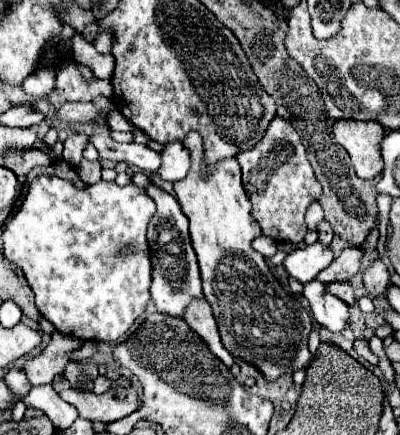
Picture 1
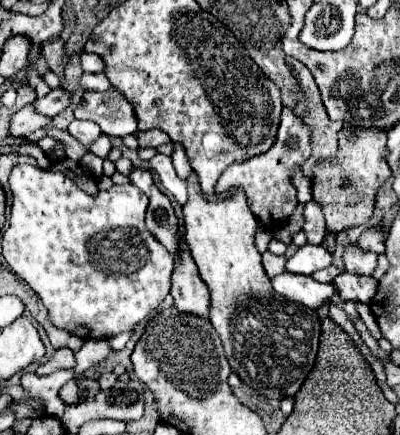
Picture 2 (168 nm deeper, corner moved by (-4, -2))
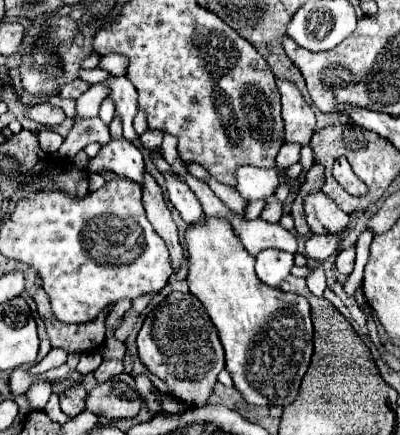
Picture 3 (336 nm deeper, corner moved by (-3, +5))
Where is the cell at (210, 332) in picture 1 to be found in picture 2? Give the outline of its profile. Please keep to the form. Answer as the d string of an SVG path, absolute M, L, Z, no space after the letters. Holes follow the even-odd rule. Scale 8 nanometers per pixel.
M179 233L179 261L175 263L171 273L171 297L175 299L175 307L179 311L209 319L207 285L201 281L197 265L181 233Z

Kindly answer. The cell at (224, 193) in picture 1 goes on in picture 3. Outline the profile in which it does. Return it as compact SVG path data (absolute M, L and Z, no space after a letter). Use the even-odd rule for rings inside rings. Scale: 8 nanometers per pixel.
M204 218L188 226L184 234L188 250L188 286L190 292L204 304L210 320L218 328L220 342L226 352L226 370L232 374L236 388L242 396L256 406L288 406L294 402L302 376L308 370L312 358L312 318L310 304L302 296L296 300L294 294L282 292L262 284L254 272L254 258L242 246L238 234L234 232L228 218Z

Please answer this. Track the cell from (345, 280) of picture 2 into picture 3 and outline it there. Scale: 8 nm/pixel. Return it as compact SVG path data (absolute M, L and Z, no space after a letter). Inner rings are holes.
M346 248L342 252L338 252L338 258L336 258L336 270L340 274L352 274L354 270L354 248Z

